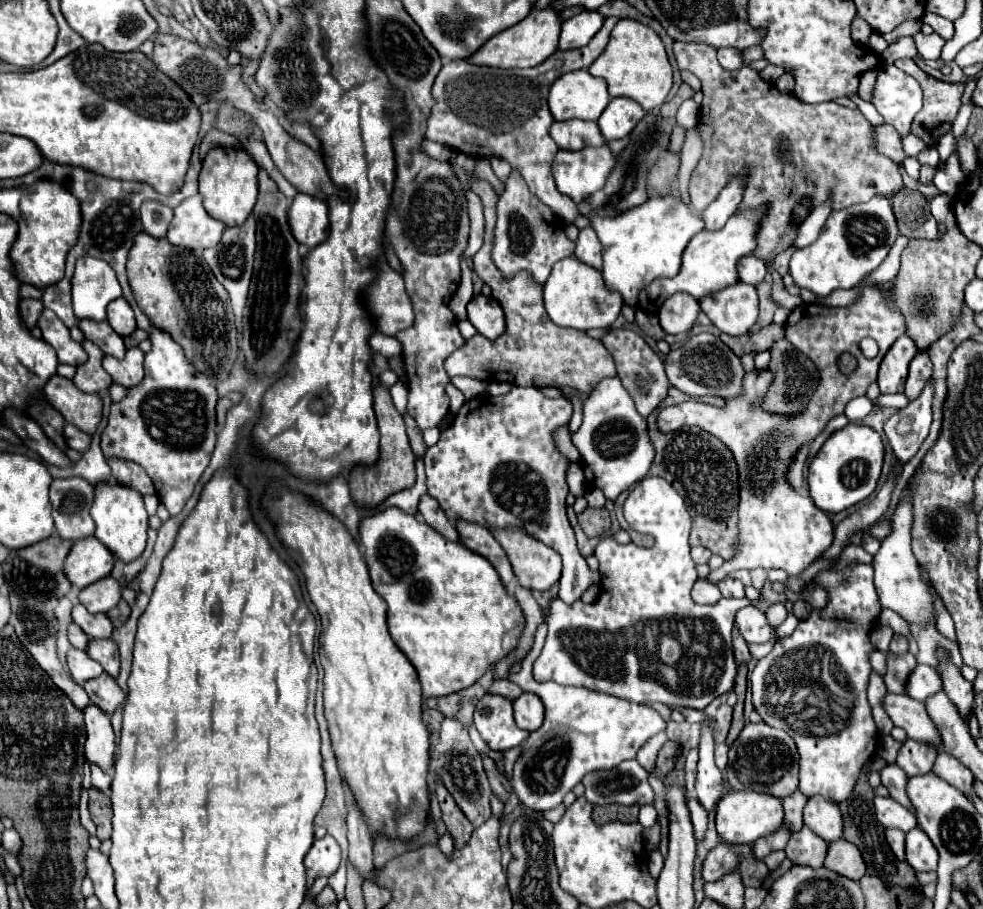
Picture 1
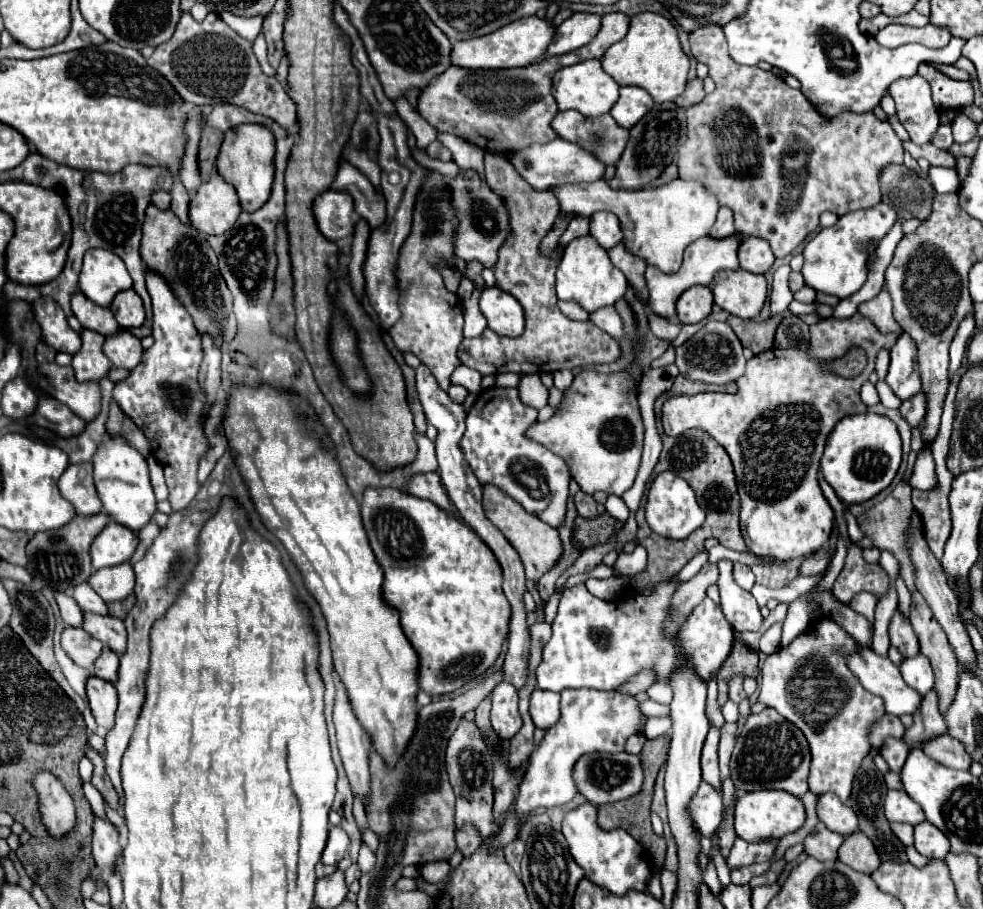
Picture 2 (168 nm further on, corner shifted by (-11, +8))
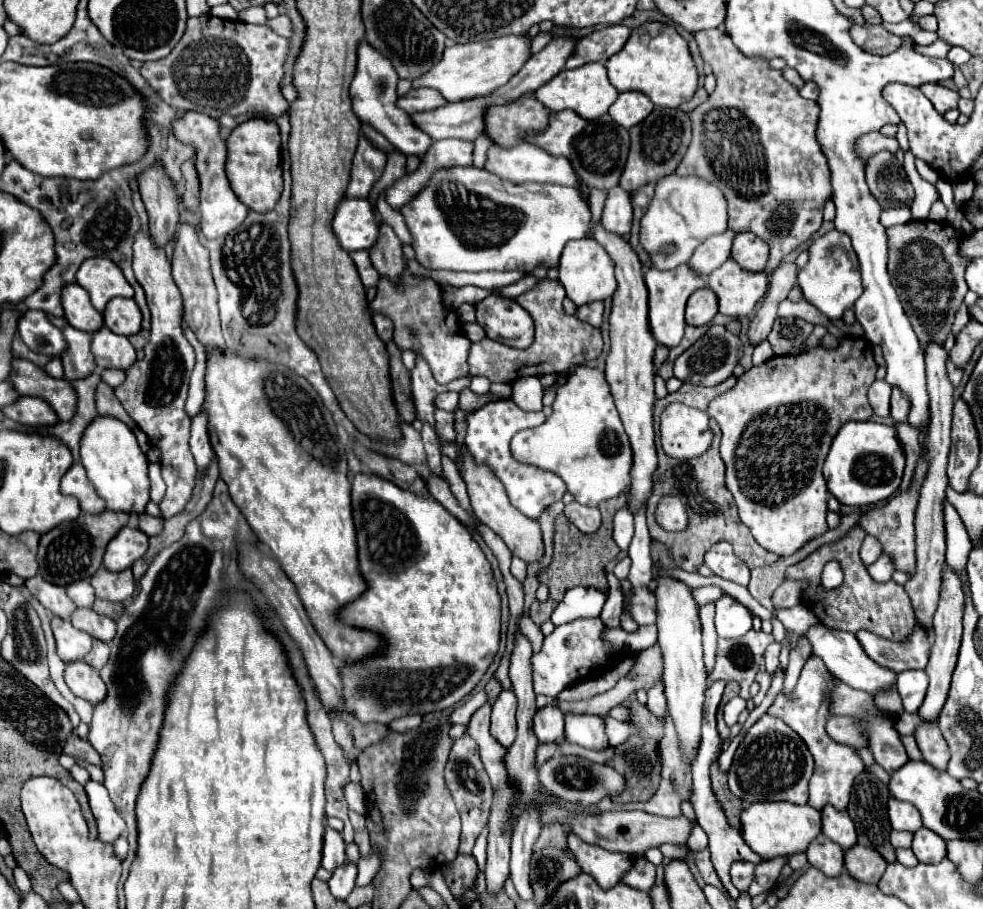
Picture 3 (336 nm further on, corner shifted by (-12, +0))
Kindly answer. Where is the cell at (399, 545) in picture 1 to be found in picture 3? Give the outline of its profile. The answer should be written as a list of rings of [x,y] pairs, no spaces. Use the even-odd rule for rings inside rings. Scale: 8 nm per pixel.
[[[355,475],[353,477],[353,487],[351,487],[351,503],[353,503],[353,519],[355,519],[355,529],[357,529],[357,543],[359,543],[359,569],[369,585],[365,595],[341,609],[341,619],[347,625],[353,627],[363,627],[377,631],[385,637],[387,647],[379,657],[367,659],[357,665],[345,665],[341,667],[341,679],[343,679],[343,699],[345,707],[355,713],[355,717],[363,723],[389,723],[391,719],[411,715],[411,713],[431,713],[431,711],[441,711],[447,707],[453,707],[459,703],[465,695],[469,695],[483,675],[487,673],[489,665],[493,663],[497,651],[499,651],[499,641],[501,641],[501,597],[497,593],[497,583],[493,579],[491,565],[487,557],[483,555],[481,547],[475,543],[471,533],[449,513],[441,503],[437,503],[433,497],[417,497],[405,489],[397,489],[397,485],[377,477],[377,475]]]

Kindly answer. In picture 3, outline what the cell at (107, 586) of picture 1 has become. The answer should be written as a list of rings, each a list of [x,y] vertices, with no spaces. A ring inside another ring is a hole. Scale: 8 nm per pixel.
[[[101,567],[89,579],[89,583],[95,589],[95,597],[107,599],[107,601],[117,601],[117,603],[123,603],[123,601],[131,599],[133,591],[137,587],[137,581],[135,581],[131,569],[113,573],[113,571],[107,571],[105,567]]]

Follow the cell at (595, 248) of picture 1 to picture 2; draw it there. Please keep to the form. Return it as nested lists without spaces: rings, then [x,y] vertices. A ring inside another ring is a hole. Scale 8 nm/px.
[[[598,211],[590,217],[590,235],[604,247],[612,249],[618,241],[622,241],[622,229],[620,221],[610,211]]]

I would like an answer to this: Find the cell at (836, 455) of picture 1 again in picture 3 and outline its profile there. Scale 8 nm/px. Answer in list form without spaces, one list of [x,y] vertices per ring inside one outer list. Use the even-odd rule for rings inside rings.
[[[871,421],[845,423],[833,439],[823,465],[829,493],[843,505],[865,507],[889,499],[901,485],[905,453],[899,445],[895,427]]]

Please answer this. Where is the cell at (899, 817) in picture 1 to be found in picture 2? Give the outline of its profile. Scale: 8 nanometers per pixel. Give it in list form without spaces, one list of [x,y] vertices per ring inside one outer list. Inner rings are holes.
[[[890,789],[884,801],[884,809],[886,809],[888,821],[902,821],[902,823],[918,825],[926,819],[922,807],[916,801],[912,801],[906,791]]]

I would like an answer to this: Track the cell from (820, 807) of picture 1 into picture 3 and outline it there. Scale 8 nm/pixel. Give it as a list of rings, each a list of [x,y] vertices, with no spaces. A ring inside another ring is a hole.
[[[825,805],[821,811],[821,819],[823,819],[823,833],[831,841],[839,843],[843,849],[849,849],[853,843],[857,843],[855,825],[845,811],[835,809],[833,805]]]

